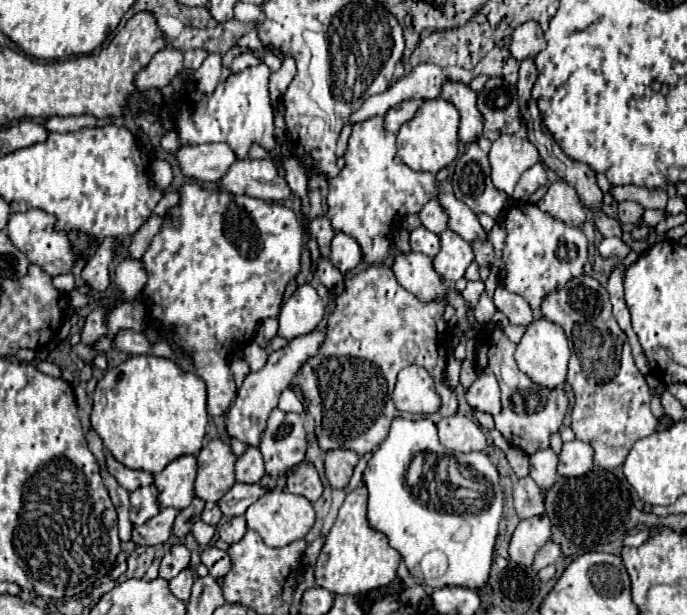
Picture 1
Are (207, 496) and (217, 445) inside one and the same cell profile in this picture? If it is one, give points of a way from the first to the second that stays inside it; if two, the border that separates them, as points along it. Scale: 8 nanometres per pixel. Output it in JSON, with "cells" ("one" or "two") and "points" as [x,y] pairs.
{"cells":"one","points":[[205,492]]}

